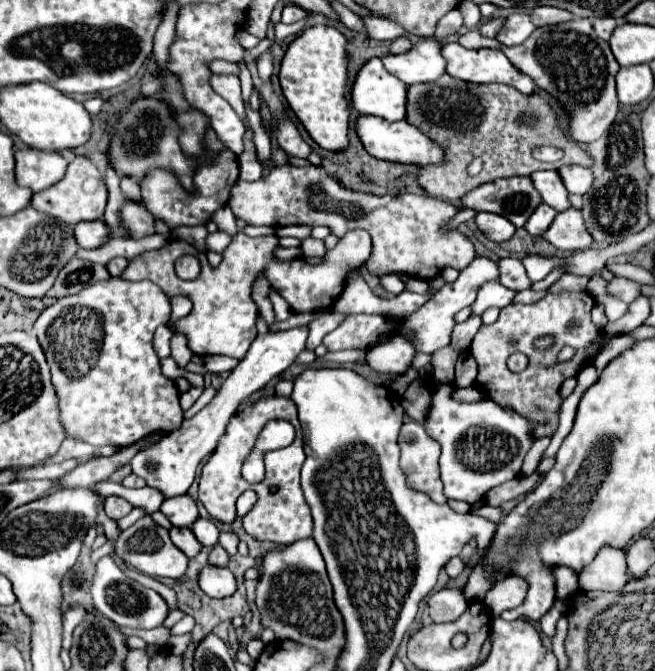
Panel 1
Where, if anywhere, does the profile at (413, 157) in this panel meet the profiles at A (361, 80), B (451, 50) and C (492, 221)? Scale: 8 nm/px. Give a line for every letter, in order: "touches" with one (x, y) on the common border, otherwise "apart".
A: touches (382, 118)
B: apart
C: apart

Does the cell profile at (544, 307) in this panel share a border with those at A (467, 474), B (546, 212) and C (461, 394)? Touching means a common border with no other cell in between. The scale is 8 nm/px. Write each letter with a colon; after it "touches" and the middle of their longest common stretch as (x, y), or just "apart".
A: touches (517, 412)
B: apart
C: touches (480, 390)

